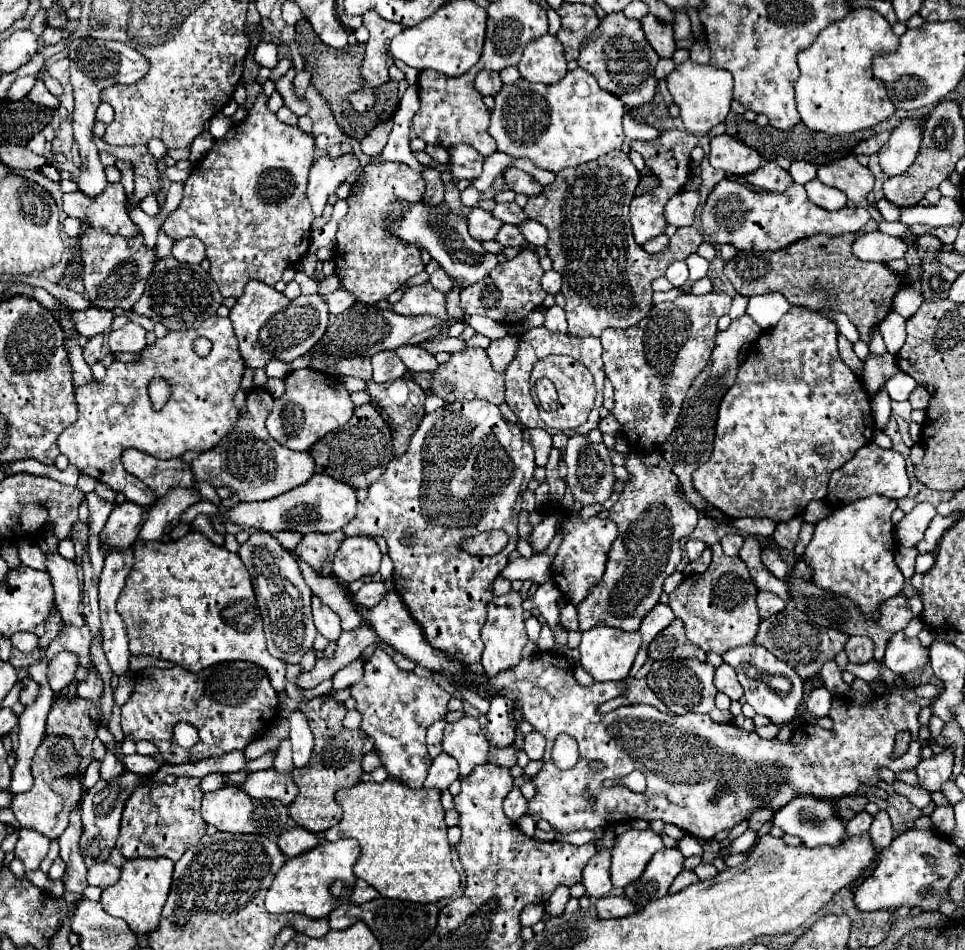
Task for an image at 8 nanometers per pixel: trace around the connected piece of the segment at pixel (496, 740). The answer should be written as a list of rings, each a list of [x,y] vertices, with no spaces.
[[[494,697],[490,701],[490,709],[486,713],[486,733],[488,741],[496,747],[506,747],[514,743],[516,719],[514,719],[514,703],[508,697]]]

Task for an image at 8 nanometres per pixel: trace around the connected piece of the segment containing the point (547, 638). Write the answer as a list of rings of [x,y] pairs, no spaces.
[[[542,625],[542,633],[538,637],[536,647],[538,647],[538,651],[550,651],[554,647],[554,637],[552,637],[552,631],[548,625]]]

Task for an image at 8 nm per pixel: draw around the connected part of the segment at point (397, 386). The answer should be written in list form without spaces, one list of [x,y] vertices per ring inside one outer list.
[[[412,379],[394,381],[392,391],[390,383],[374,383],[366,381],[366,393],[380,407],[380,411],[388,417],[388,427],[392,427],[394,455],[404,455],[414,435],[424,411],[426,393]]]

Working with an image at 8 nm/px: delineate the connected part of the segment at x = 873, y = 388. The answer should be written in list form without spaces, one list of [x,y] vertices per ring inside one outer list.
[[[868,353],[868,357],[864,359],[864,385],[870,393],[870,397],[876,395],[876,391],[894,375],[898,373],[898,367],[896,367],[896,359],[890,355],[890,353],[884,353],[884,355],[874,355],[874,353]]]

